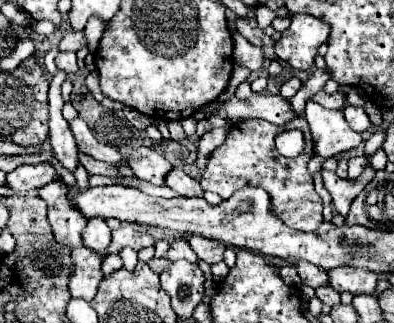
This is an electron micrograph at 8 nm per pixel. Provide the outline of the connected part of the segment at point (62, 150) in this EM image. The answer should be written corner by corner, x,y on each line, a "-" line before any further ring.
58,70
58,74
52,78
48,92
49,104
49,139
50,146
54,148
56,160
70,172
78,166
78,148
74,142
74,136
68,128
68,122
64,120
62,109
64,100
62,100
61,86
66,80
66,74

